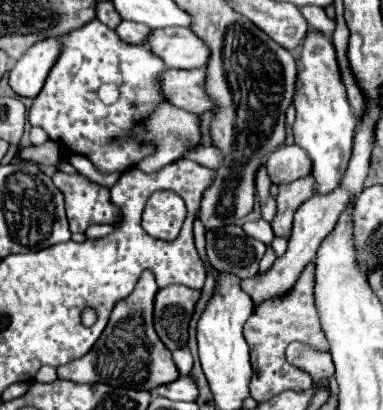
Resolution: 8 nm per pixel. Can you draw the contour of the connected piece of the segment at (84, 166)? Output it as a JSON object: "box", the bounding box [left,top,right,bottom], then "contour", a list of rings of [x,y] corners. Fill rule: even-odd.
{"box":[67,152,120,186],"contour":[[[69,152],[67,161],[77,171],[82,172],[84,176],[88,176],[92,182],[98,182],[98,184],[104,184],[104,186],[112,186],[120,178],[120,174],[104,174],[104,172],[98,172],[96,166],[92,166],[92,162],[86,156],[82,156],[82,154]]]}

